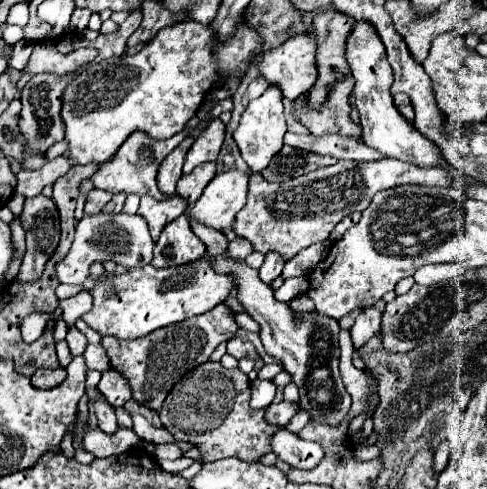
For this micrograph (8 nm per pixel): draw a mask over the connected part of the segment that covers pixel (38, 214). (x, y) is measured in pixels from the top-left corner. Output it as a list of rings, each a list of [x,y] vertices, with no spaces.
[[[44,194],[28,198],[24,202],[20,222],[26,230],[26,254],[20,266],[20,274],[16,278],[26,284],[42,276],[46,260],[54,254],[54,248],[58,246],[60,216],[54,200],[46,198]]]

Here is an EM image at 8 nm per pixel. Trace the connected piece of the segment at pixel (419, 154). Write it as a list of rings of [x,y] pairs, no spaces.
[[[362,20],[354,22],[354,28],[346,40],[346,62],[356,80],[352,98],[354,98],[354,106],[360,112],[362,142],[378,152],[386,152],[390,158],[396,158],[396,160],[404,160],[418,166],[438,166],[442,156],[436,150],[436,146],[428,138],[418,134],[418,130],[392,104],[390,86],[394,82],[394,76],[386,60],[384,44],[372,24]]]

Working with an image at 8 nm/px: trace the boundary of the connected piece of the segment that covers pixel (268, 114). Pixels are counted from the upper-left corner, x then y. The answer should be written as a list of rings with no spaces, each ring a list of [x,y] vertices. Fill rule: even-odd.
[[[268,88],[260,98],[252,100],[248,108],[242,114],[242,120],[234,132],[234,140],[240,148],[240,154],[244,162],[248,164],[250,172],[258,174],[262,172],[270,160],[280,152],[284,146],[284,134],[286,134],[286,120],[284,120],[284,106],[282,106],[282,94],[276,88]]]

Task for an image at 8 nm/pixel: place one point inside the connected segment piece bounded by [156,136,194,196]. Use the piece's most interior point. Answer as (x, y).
(170, 170)

